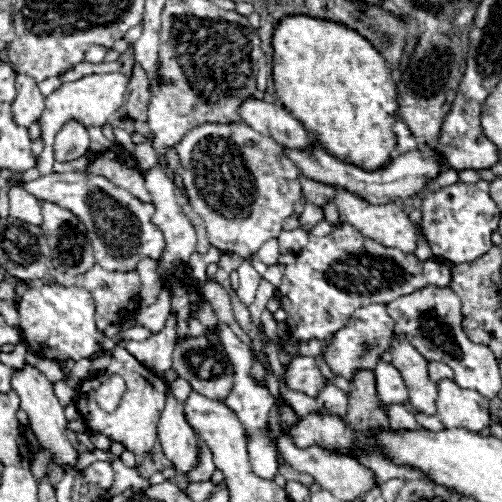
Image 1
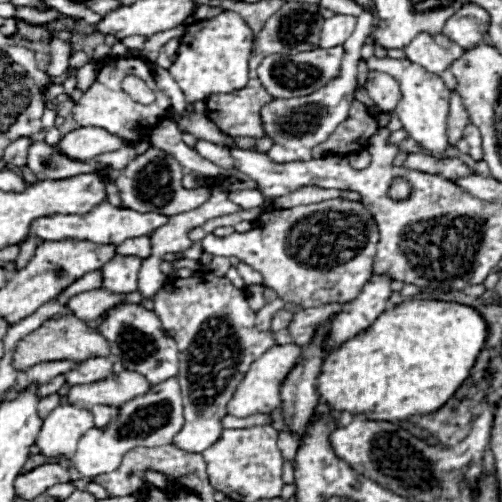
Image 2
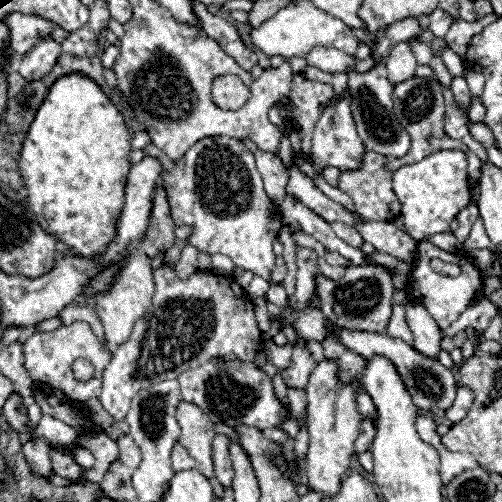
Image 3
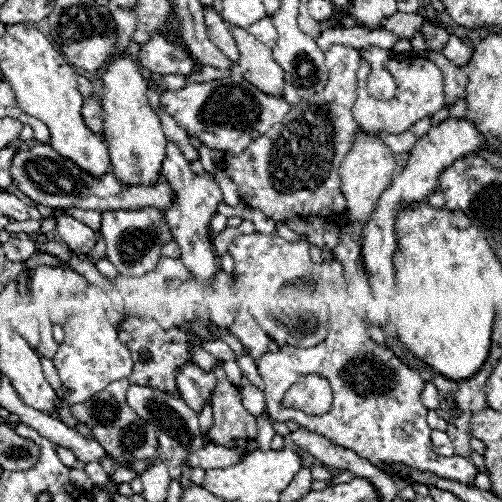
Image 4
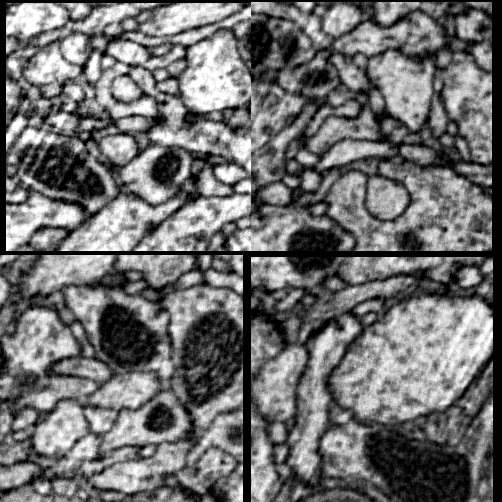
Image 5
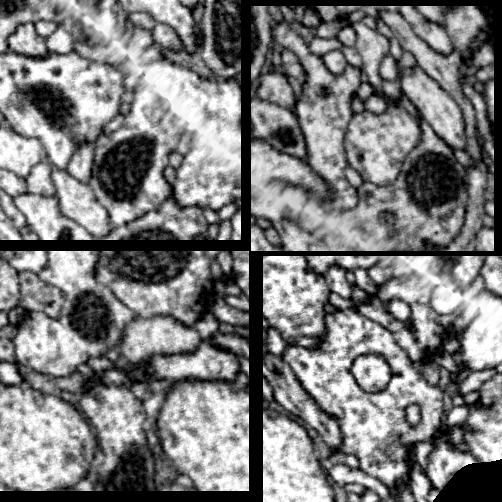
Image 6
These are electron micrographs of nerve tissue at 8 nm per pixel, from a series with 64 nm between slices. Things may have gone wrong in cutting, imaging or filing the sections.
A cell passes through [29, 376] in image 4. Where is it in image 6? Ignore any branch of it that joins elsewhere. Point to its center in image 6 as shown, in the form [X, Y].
[441, 111]

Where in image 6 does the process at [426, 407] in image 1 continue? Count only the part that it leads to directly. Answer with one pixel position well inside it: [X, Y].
[78, 203]

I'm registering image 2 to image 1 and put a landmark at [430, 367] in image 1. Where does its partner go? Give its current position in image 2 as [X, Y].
[106, 408]

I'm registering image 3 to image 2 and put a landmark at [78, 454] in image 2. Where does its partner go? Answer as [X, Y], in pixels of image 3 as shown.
[159, 501]

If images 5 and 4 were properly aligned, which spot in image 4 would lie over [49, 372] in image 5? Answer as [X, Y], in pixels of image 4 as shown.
[195, 33]

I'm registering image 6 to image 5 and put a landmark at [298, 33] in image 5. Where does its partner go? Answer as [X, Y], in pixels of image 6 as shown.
[461, 215]

